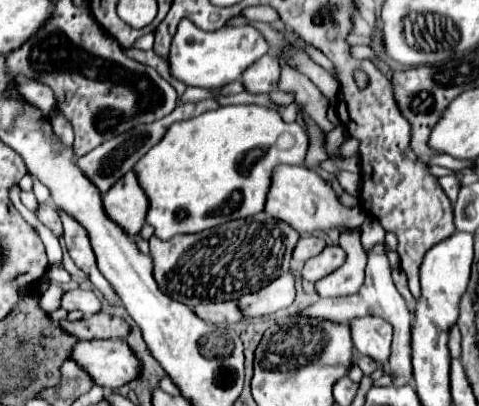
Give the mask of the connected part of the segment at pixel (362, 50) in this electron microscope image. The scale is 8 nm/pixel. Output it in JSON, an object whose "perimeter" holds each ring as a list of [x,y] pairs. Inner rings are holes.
{"perimeter":[[[356,45],[351,46],[350,52],[352,56],[357,60],[375,60],[378,59],[378,57],[375,55],[373,50],[369,46],[365,45]]]}

